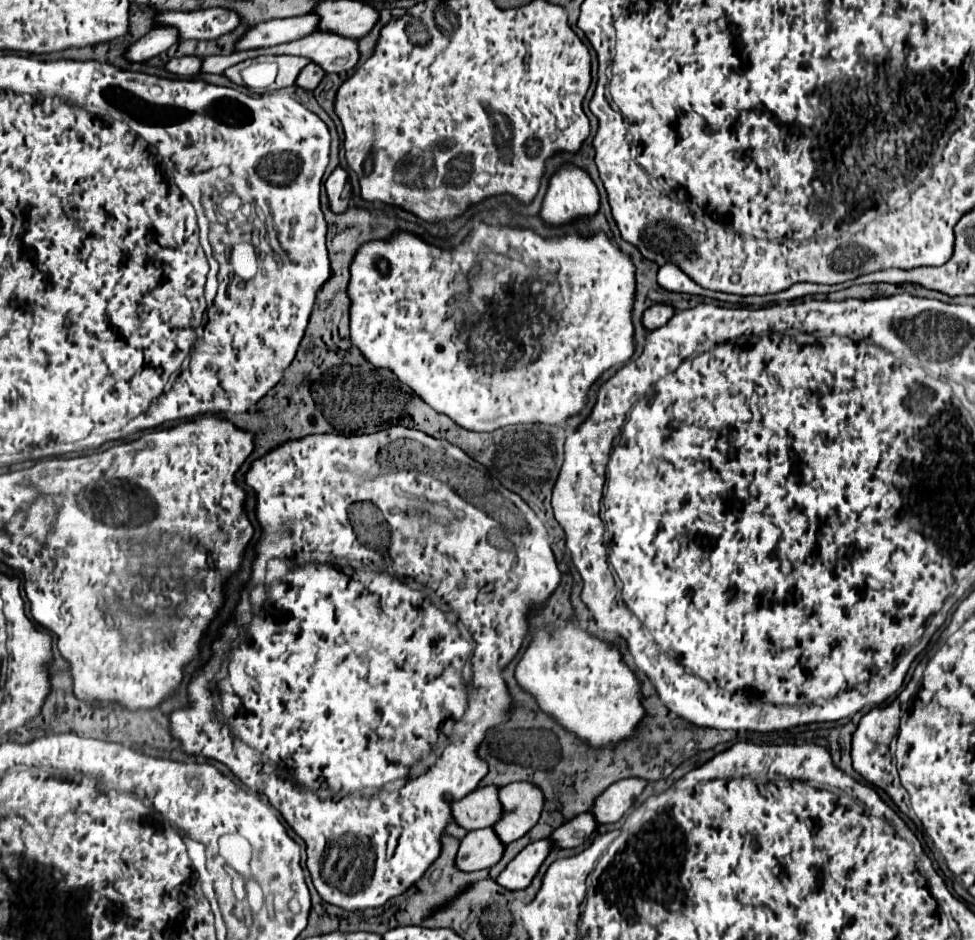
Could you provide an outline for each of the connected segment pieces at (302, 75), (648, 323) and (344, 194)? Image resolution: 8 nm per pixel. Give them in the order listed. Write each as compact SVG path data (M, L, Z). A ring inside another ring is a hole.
M311 62L311 64L307 64L307 66L299 72L295 84L297 84L299 88L303 88L303 90L315 90L323 76L325 76L325 72L323 72L317 64Z
M665 304L651 306L651 308L643 314L643 318L641 318L643 328L649 330L649 332L651 332L651 330L657 330L657 328L665 326L667 320L669 320L673 314L675 314L675 310L673 310L671 306L665 306Z
M337 166L331 176L325 182L325 190L327 190L327 198L329 198L329 208L333 214L343 214L349 206L349 198L351 198L351 186L347 180L347 172Z

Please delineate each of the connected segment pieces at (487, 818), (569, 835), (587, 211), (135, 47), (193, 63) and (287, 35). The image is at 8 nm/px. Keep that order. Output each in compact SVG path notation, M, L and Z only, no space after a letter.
M485 786L453 802L451 804L453 822L457 822L467 832L493 826L501 818L501 804L497 792L499 792L497 786Z
M585 812L565 822L565 826L559 826L549 836L549 840L553 848L575 848L575 846L581 846L593 834L595 828L597 828L597 822L593 820L593 814Z
M565 164L549 180L549 190L545 194L543 210L539 216L547 226L557 228L557 226L567 226L579 218L591 218L597 214L597 210L599 210L599 192L593 180L589 178L589 174L573 164Z
M153 28L143 38L133 42L125 50L123 58L127 58L129 62L147 62L149 58L165 52L177 40L179 40L177 30L173 30L173 28Z
M197 56L171 58L165 64L165 70L171 72L171 74L179 74L179 76L195 76L201 70L201 58L197 58Z
M303 14L295 18L285 20L269 20L265 24L251 26L239 42L235 42L235 50L253 50L263 46L277 46L285 42L293 42L305 34L315 32L317 28L317 16L315 14Z

